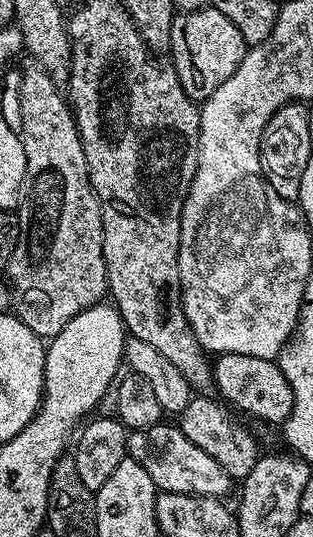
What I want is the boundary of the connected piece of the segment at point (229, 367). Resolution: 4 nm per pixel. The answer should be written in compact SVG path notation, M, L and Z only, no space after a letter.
M221 354L214 362L214 386L217 391L220 389L225 394L223 397L233 407L241 406L246 413L264 422L283 424L294 408L294 392L279 365L270 358Z

